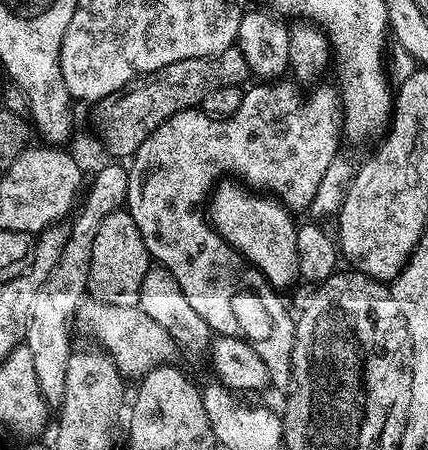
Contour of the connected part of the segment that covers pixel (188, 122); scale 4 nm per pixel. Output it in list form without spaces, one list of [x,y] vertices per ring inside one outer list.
[[[265,80],[253,84],[257,86],[242,93],[239,108],[230,118],[214,118],[194,108],[163,120],[163,124],[147,135],[131,156],[127,166],[129,183],[125,197],[129,215],[135,220],[139,232],[143,232],[143,244],[147,244],[150,259],[175,276],[179,288],[183,288],[183,296],[187,296],[187,304],[203,316],[214,335],[250,342],[255,352],[259,352],[259,360],[263,360],[267,367],[269,386],[281,392],[288,391],[293,384],[291,352],[297,327],[294,315],[289,315],[284,300],[279,296],[281,294],[262,279],[260,270],[256,268],[249,268],[246,272],[245,291],[237,294],[241,290],[241,282],[233,271],[235,251],[213,229],[203,213],[203,203],[210,197],[218,179],[232,176],[250,188],[276,196],[290,212],[308,211],[327,168],[339,157],[337,145],[343,142],[341,95],[336,85],[314,85],[310,94],[304,94],[301,91],[304,89],[296,81],[285,81]]]

